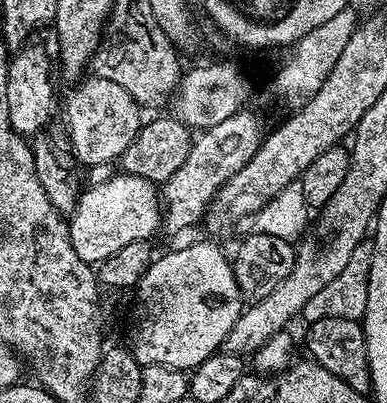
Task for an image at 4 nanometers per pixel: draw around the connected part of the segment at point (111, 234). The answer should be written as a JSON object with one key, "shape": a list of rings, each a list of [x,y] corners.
{"shape":[[[117,173],[87,190],[85,187],[79,193],[74,213],[68,218],[72,248],[80,260],[91,264],[103,262],[112,256],[112,252],[125,248],[127,244],[153,239],[153,234],[160,230],[164,222],[159,187],[140,176]]]}

